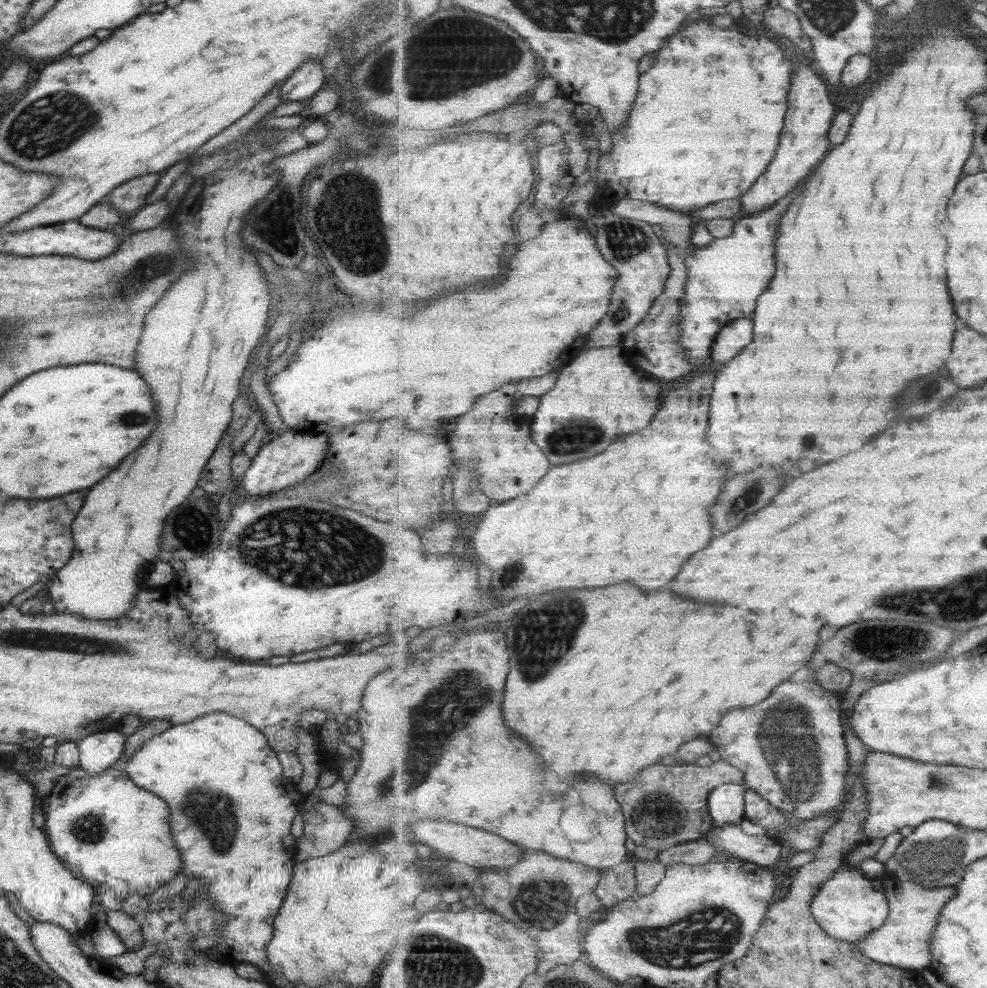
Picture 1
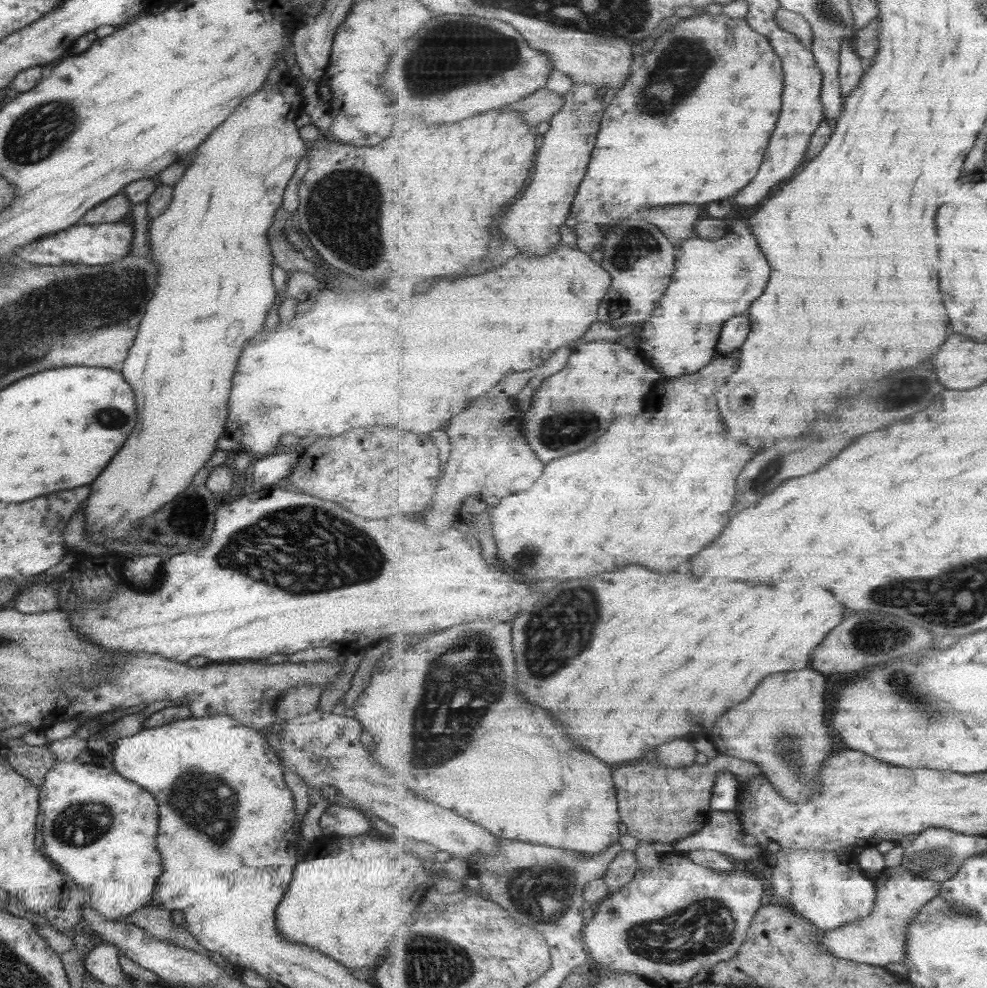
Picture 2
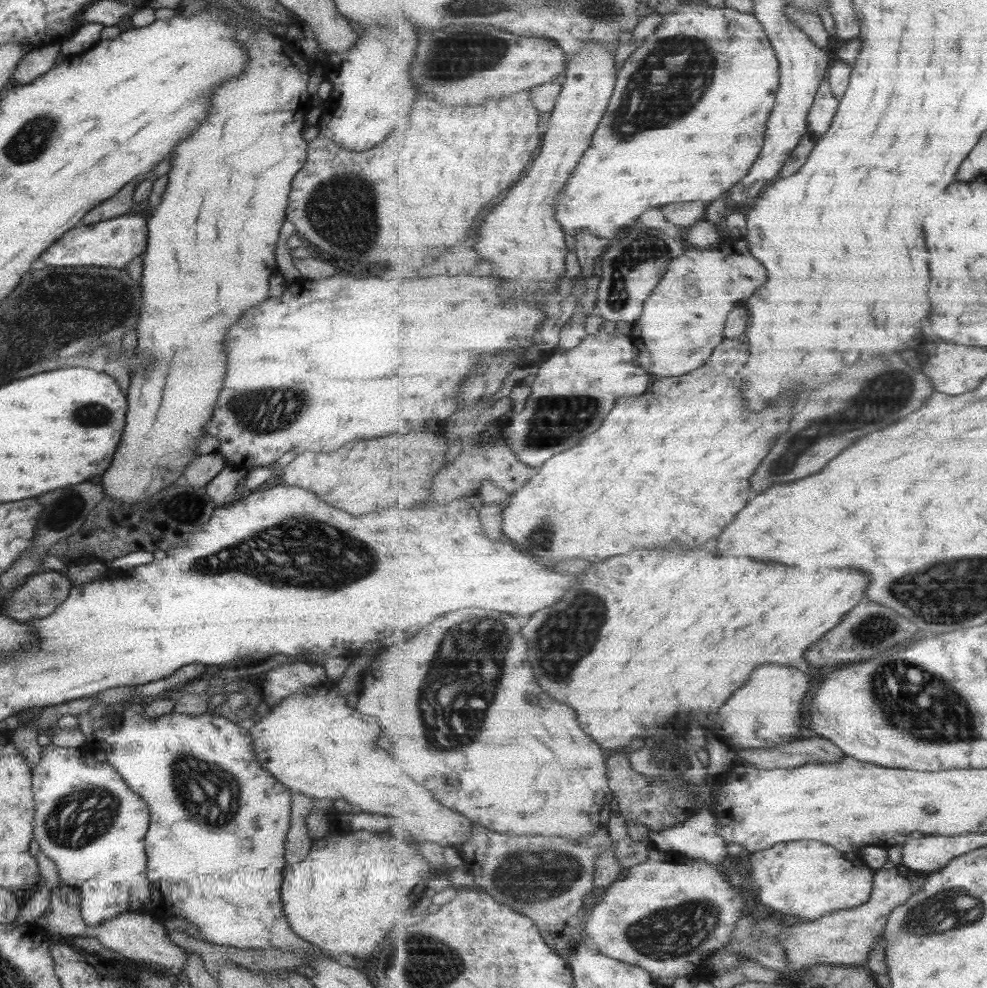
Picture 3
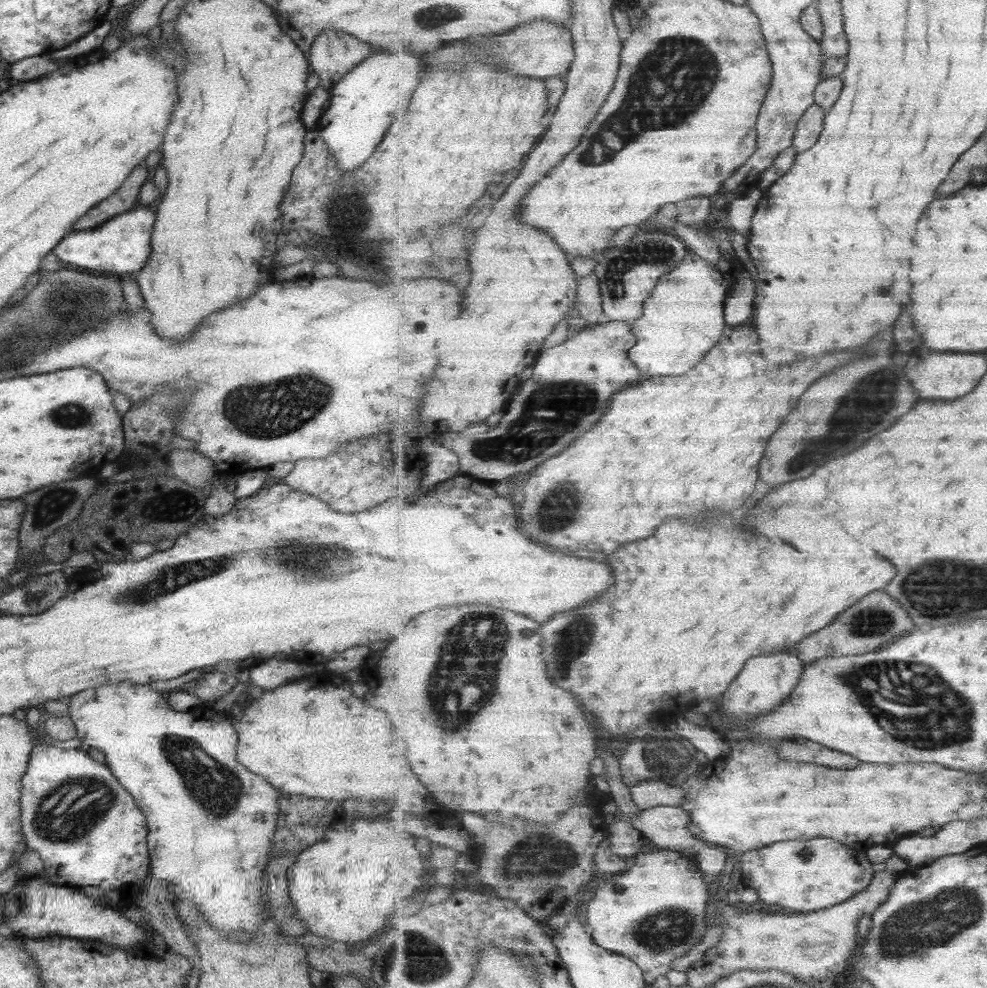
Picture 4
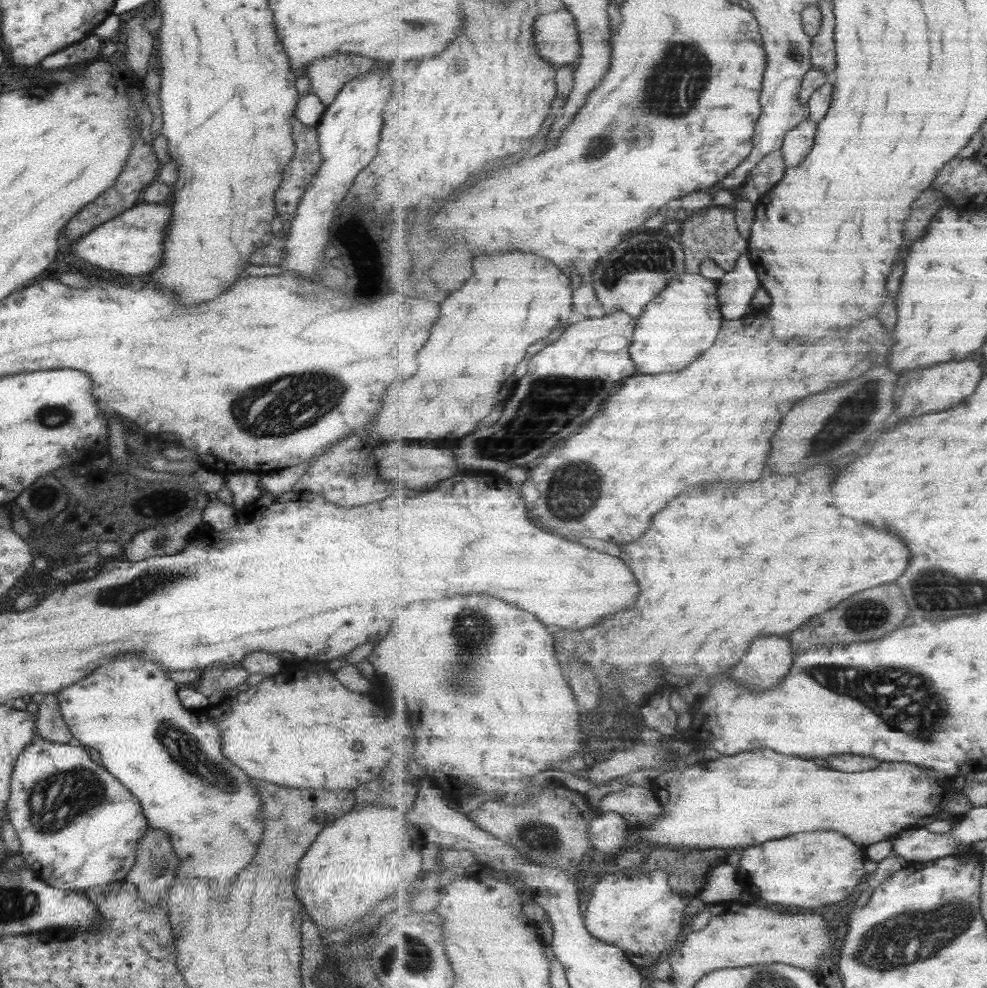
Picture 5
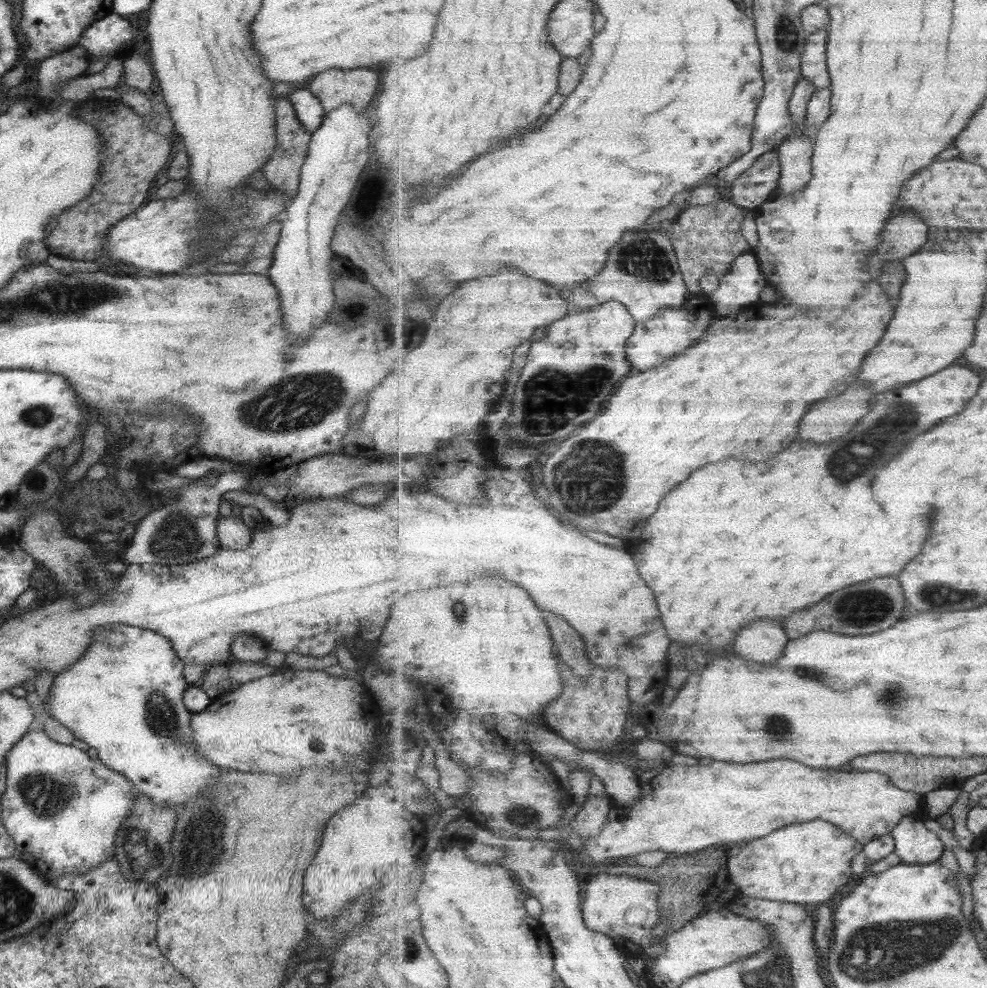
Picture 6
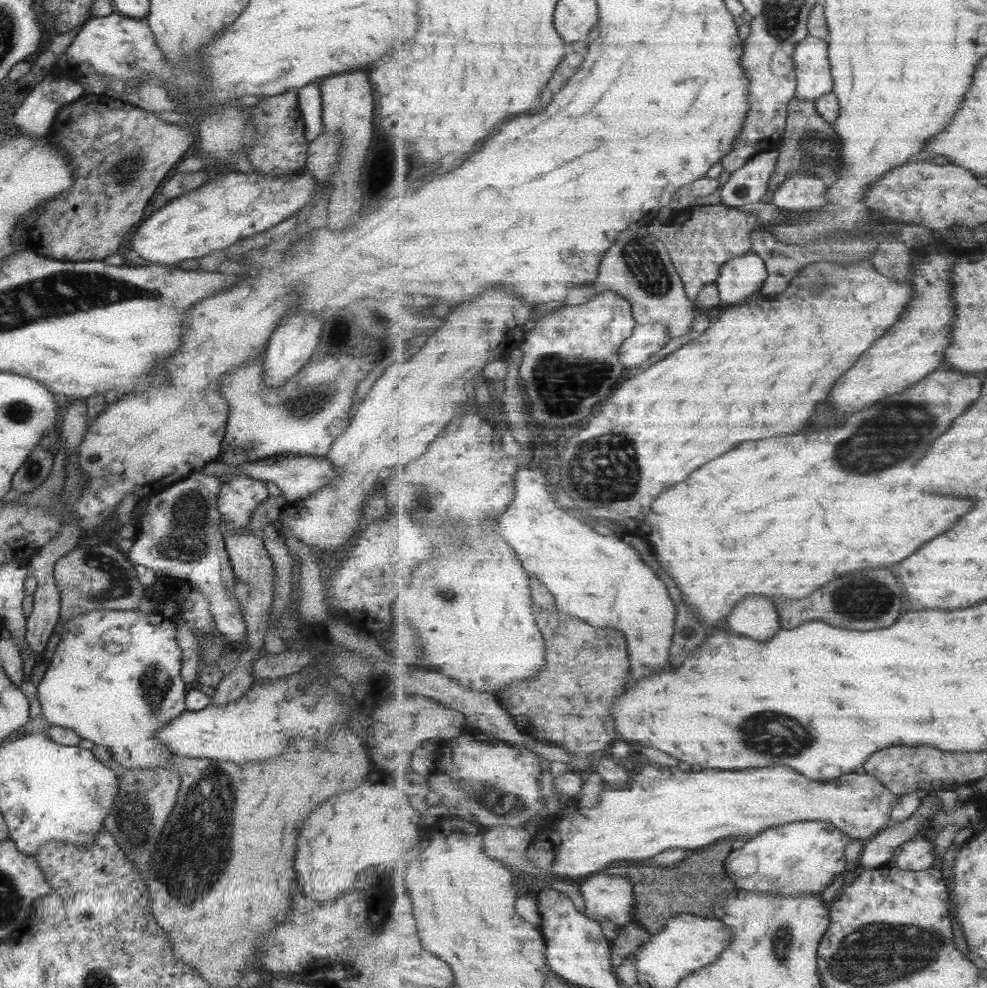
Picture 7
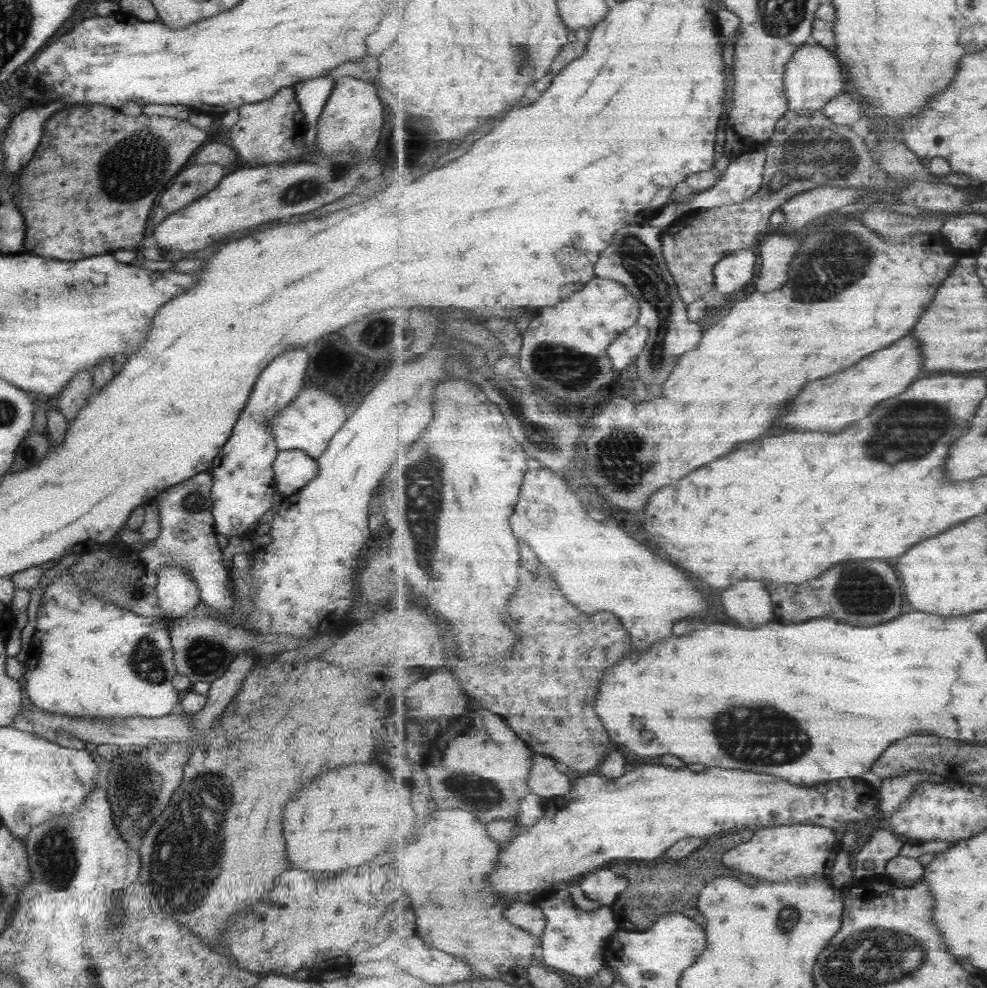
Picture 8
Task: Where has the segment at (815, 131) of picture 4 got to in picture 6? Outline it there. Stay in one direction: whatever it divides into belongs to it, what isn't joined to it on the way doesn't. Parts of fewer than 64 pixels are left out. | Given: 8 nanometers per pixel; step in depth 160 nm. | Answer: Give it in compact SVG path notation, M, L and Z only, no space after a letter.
M797 133L785 139L779 148L782 175L779 193L794 195L802 191L813 178L813 138Z

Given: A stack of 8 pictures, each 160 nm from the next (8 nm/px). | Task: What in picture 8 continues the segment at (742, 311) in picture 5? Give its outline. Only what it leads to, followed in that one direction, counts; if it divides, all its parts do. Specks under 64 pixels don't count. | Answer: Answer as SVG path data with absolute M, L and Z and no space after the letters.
M751 249L734 251L725 256L713 272L716 290L723 294L733 294L743 290L755 278L757 260L755 252Z

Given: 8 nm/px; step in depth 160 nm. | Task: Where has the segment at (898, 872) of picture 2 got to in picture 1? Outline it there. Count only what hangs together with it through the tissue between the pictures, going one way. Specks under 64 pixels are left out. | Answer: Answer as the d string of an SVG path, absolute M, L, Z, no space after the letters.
M885 872L884 880L890 885L888 893L890 913L885 924L868 934L855 945L875 960L897 968L922 972L932 960L932 942L943 907L958 893L957 887L925 888L919 882L897 880Z

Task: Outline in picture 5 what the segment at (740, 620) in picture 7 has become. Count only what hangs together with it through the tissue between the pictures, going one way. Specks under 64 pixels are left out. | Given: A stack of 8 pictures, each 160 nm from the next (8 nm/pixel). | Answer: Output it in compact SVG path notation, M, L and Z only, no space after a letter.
M788 637L757 638L731 676L753 690L769 690L784 681L795 659L796 654Z

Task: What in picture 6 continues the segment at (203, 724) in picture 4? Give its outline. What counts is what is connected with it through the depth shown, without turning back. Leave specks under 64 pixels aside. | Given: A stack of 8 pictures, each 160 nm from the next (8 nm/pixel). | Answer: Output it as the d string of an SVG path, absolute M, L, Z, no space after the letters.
M125 624L105 625L103 628L97 630L95 634L95 642L86 649L85 656L79 656L79 662L75 662L67 672L59 672L57 678L53 679L53 686L49 689L49 694L44 698L43 704L45 712L53 717L57 722L61 723L76 740L80 740L87 744L88 747L94 748L97 751L98 761L101 762L107 769L119 773L129 780L133 786L136 786L137 794L143 795L153 803L155 806L162 806L163 808L173 808L181 810L181 806L193 798L195 794L199 794L205 788L211 788L213 782L219 776L219 768L209 764L207 760L203 760L203 755L200 755L193 744L193 737L191 737L190 713L182 703L183 691L188 688L188 684L182 675L182 668L184 662L181 662L173 652L169 641L164 636L159 636L152 630L145 630Z

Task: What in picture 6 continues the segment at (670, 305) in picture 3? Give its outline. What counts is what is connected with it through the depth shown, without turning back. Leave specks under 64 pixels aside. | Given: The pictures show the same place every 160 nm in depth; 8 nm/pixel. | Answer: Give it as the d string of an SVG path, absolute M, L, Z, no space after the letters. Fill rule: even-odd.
M704 293L703 296L695 294L689 300L689 304L683 308L667 307L653 319L638 322L636 330L628 340L629 346L627 346L628 359L631 360L632 366L639 368L634 371L647 372L655 366L661 366L669 358L681 354L689 346L693 346L699 338L703 338L707 334L707 328L713 318L715 318L713 316L713 302L708 296L705 298ZM697 314L701 314L701 316L697 316Z

